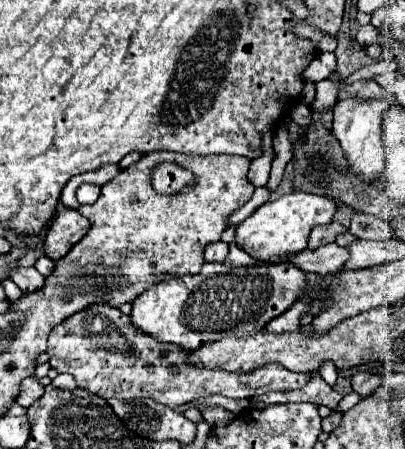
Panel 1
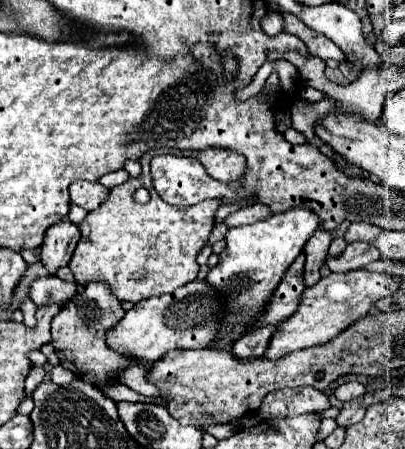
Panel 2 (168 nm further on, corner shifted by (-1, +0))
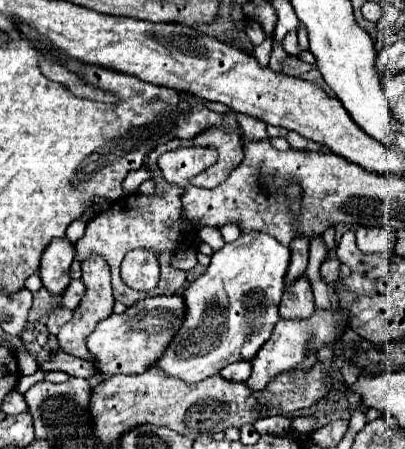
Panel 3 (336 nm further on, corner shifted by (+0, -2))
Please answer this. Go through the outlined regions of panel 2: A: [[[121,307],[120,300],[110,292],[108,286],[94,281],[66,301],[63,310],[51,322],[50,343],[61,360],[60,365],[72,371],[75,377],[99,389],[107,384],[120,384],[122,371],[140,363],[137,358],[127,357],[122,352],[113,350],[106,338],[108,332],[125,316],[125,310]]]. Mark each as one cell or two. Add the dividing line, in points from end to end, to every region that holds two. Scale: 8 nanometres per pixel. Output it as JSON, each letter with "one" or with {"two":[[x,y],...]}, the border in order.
{"A":"one"}

